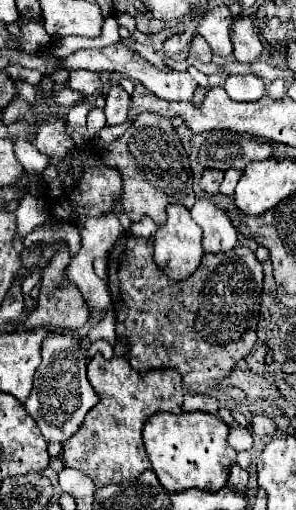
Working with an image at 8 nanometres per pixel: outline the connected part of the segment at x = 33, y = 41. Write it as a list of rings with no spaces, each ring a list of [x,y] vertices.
[[[21,20],[21,36],[17,38],[17,42],[23,46],[23,50],[37,52],[41,46],[51,44],[51,38],[47,36],[47,32],[43,28],[43,20],[39,20],[39,22]]]

